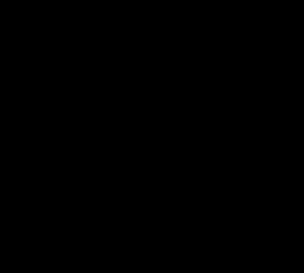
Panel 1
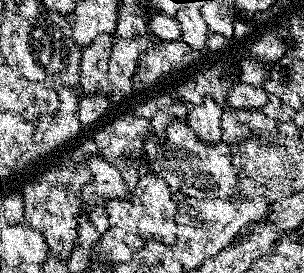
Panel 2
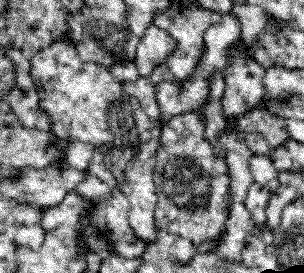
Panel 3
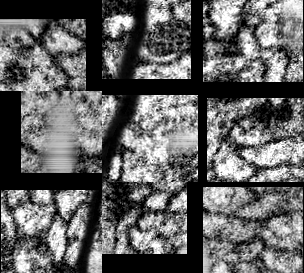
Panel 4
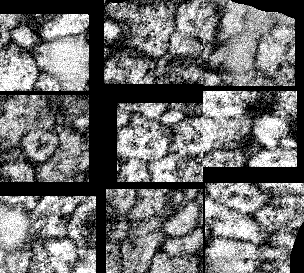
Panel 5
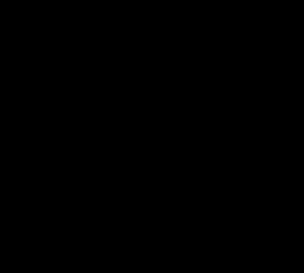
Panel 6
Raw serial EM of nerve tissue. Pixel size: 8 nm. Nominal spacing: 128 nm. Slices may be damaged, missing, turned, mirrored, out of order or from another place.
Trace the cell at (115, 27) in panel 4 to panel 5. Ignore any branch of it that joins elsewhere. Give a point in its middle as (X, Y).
(108, 32)

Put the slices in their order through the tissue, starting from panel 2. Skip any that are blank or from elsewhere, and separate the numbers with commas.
2, 3, 5, 4

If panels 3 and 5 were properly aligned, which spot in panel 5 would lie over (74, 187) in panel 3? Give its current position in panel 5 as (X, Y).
(213, 225)

